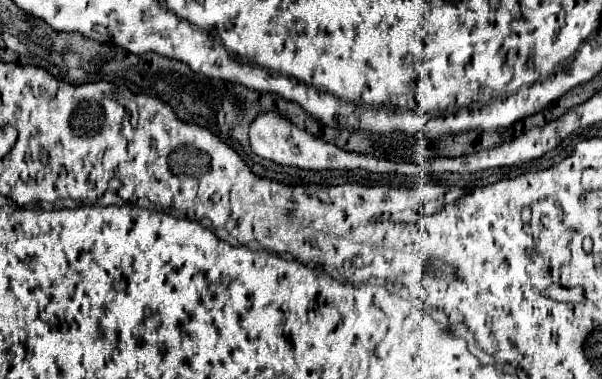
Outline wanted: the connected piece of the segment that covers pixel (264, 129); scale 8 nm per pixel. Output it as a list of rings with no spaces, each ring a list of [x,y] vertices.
[[[268,111],[258,115],[250,125],[250,145],[252,151],[264,159],[270,159],[280,165],[300,167],[300,169],[312,169],[312,171],[324,171],[324,169],[364,169],[372,173],[399,173],[400,163],[391,159],[376,159],[372,155],[362,153],[348,153],[344,149],[338,149],[336,145],[324,141],[322,137],[314,137],[308,131],[296,127],[292,121],[284,119],[276,111]]]

